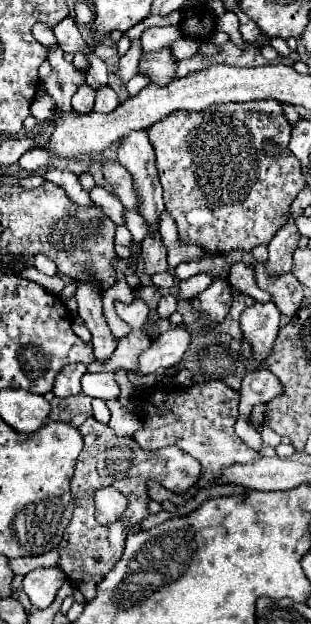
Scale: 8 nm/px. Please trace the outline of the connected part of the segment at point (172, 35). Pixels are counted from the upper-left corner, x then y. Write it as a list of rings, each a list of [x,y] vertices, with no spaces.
[[[181,23],[174,26],[151,27],[141,36],[141,44],[144,46],[144,52],[154,52],[162,50],[162,46],[170,46],[172,42],[182,36]]]

